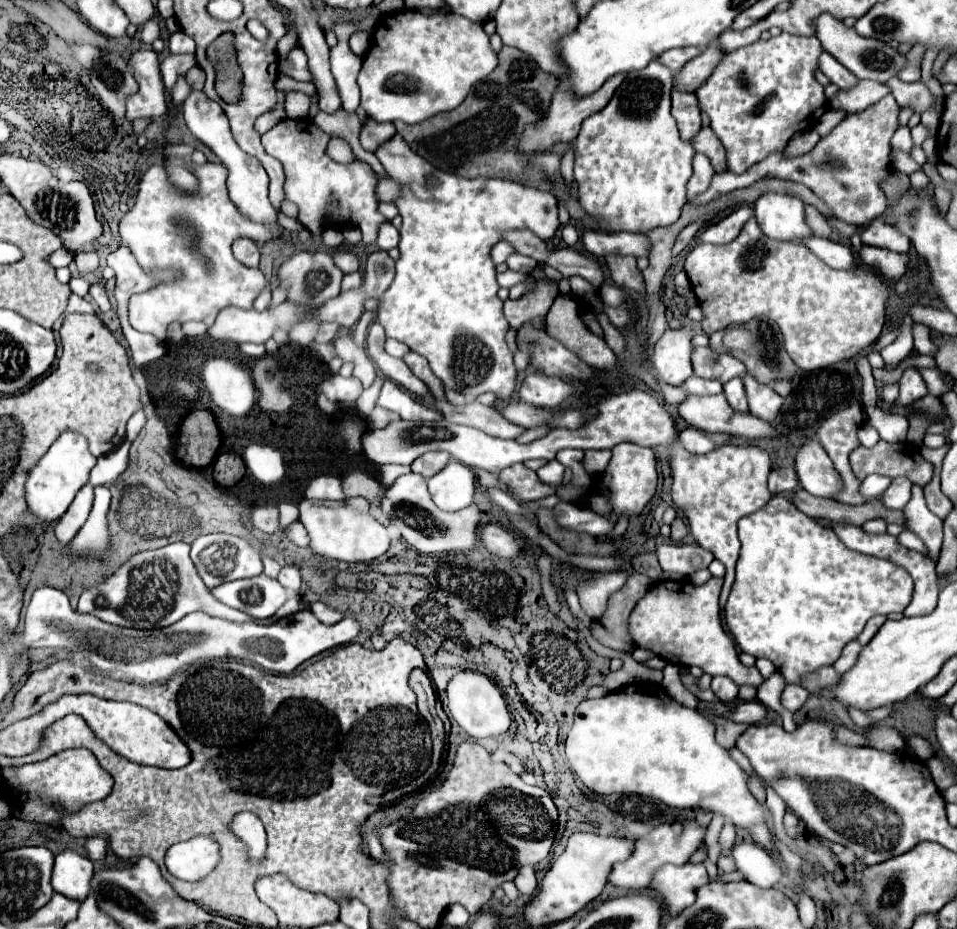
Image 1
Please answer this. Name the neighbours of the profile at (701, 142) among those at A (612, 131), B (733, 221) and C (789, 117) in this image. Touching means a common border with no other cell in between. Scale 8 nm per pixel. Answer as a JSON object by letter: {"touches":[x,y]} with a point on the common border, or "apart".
{"A":{"touches":[693,147]},"B":"apart","C":{"touches":[722,145]}}

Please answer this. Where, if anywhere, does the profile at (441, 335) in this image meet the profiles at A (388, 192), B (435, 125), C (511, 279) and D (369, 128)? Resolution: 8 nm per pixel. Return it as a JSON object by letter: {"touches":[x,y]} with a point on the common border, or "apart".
{"A":{"touches":[396,182]},"B":{"touches":[437,166]},"C":{"touches":[496,280]},"D":{"touches":[384,141]}}

